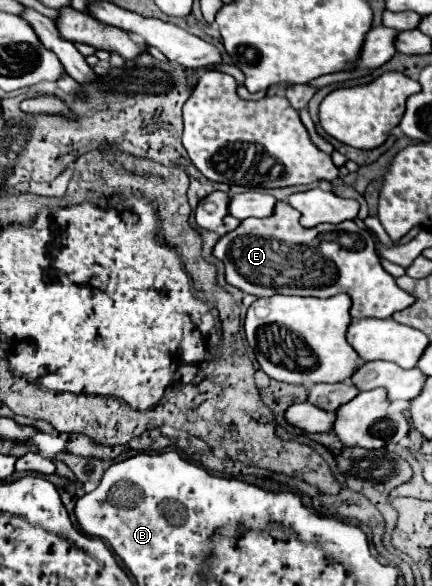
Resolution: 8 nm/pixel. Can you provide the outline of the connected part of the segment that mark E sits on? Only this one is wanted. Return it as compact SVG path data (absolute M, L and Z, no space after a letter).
M278 203L272 217L266 219L244 219L238 229L226 233L214 247L214 255L224 261L226 281L246 293L256 297L272 295L310 295L310 297L332 297L336 293L348 293L352 297L350 315L354 319L374 317L388 319L396 311L410 307L416 297L402 291L394 277L386 273L376 257L376 247L368 231L360 231L354 221L344 221L340 225L318 225L314 229L304 229L300 225L300 213L286 203Z

